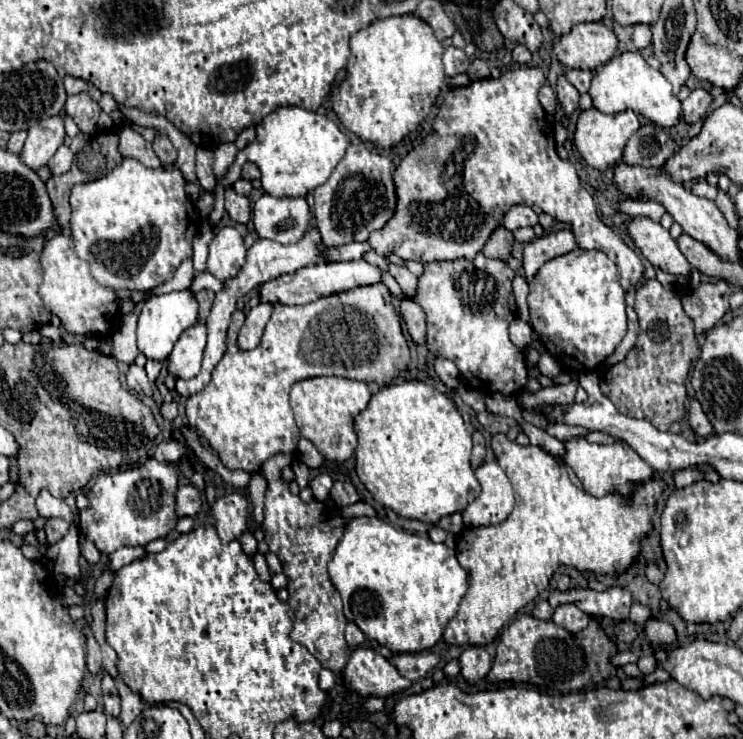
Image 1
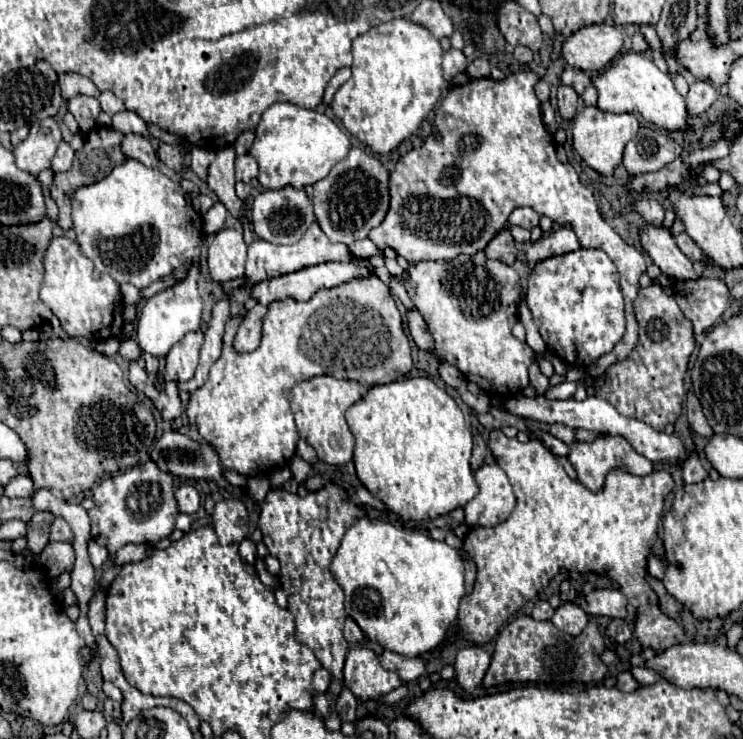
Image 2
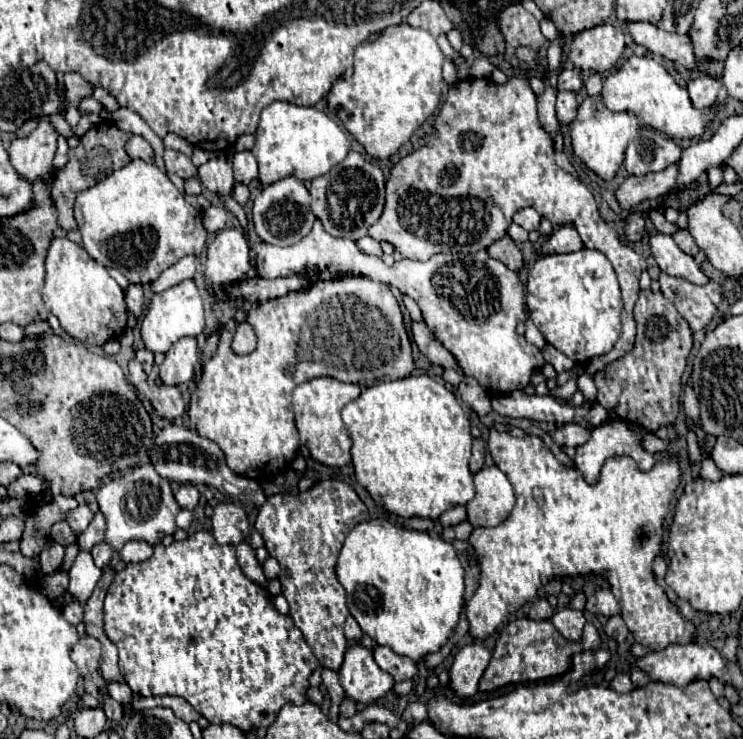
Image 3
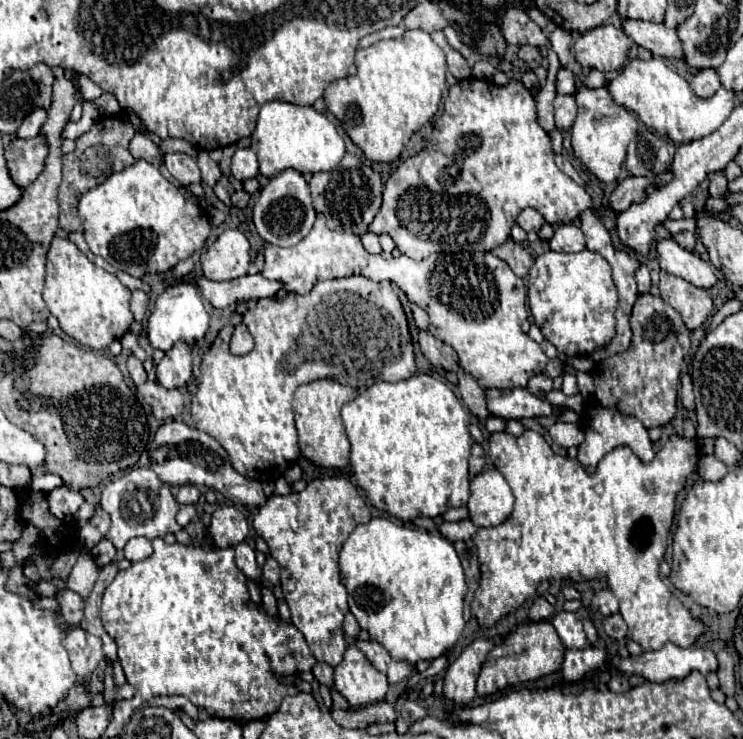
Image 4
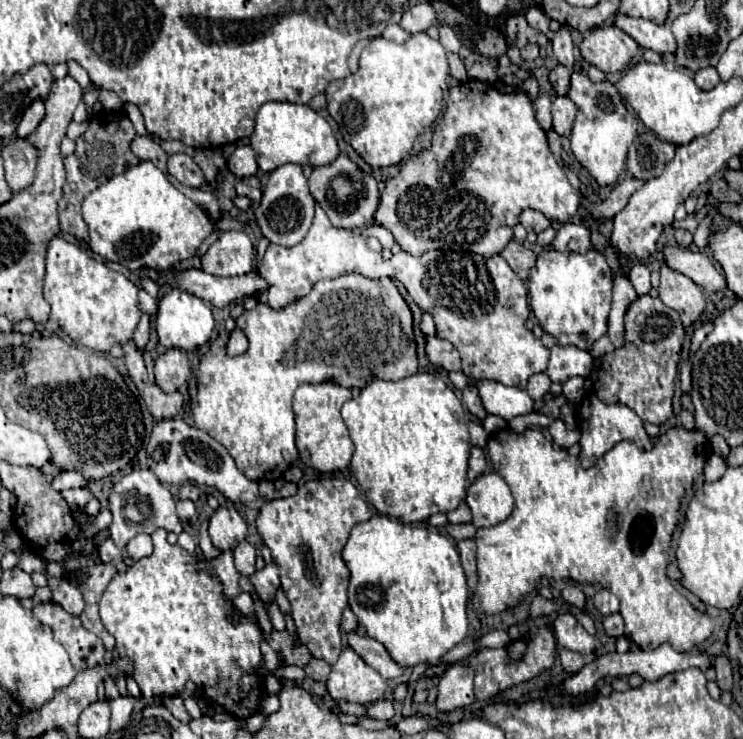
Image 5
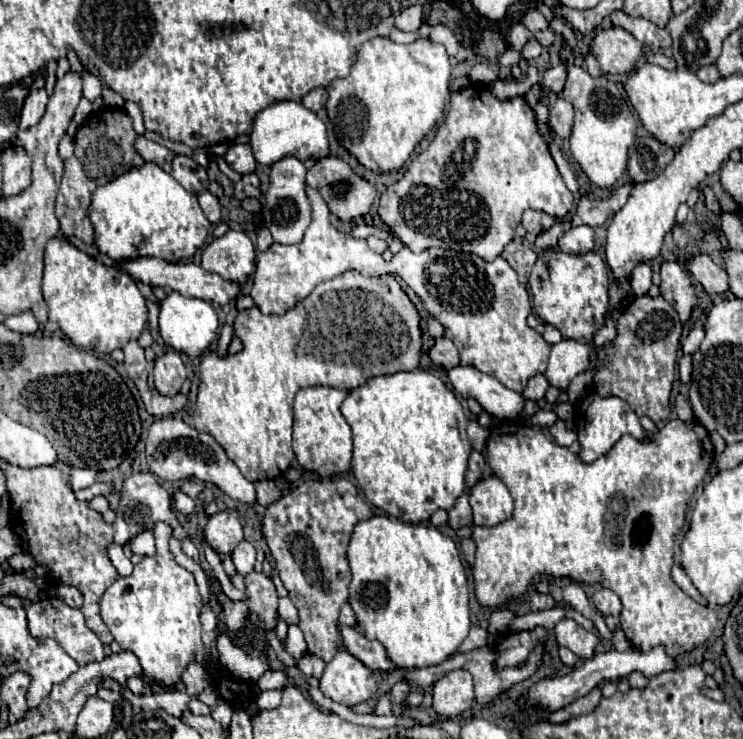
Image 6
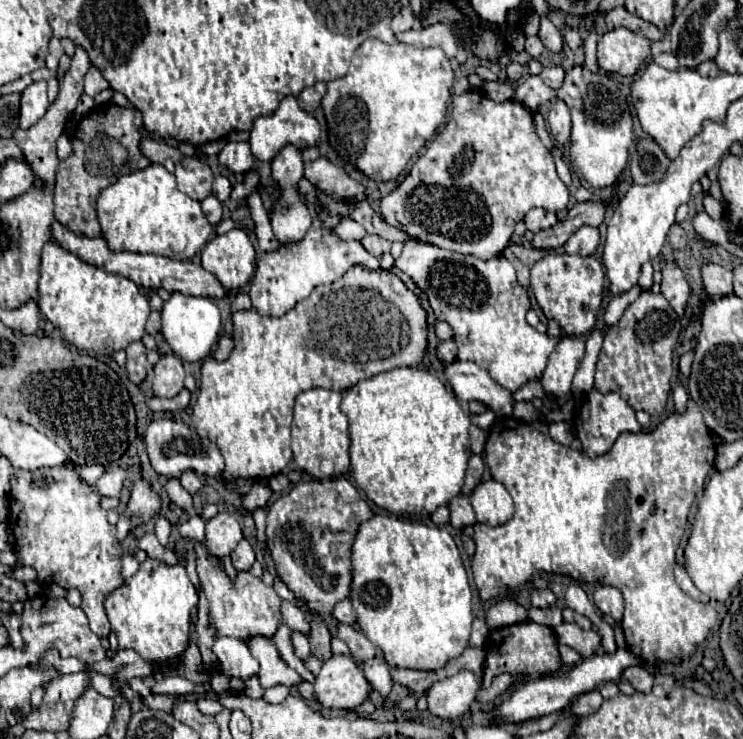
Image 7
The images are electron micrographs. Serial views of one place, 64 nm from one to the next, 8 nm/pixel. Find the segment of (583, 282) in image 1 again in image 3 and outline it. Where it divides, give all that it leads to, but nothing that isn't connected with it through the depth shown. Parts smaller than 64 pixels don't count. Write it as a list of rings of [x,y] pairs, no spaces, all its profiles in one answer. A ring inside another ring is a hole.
[[[582,248],[572,254],[544,254],[536,260],[536,264],[528,272],[526,282],[526,306],[530,310],[530,318],[536,328],[542,332],[548,344],[556,350],[572,358],[576,364],[586,364],[592,356],[600,356],[608,352],[620,336],[620,288],[610,260],[596,250]]]

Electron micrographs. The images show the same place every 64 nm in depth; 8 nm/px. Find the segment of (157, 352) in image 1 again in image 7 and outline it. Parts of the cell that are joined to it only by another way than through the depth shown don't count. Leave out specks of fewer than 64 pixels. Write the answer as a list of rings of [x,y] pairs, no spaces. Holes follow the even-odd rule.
[[[174,292],[168,302],[164,302],[162,310],[162,334],[168,342],[168,346],[174,350],[176,356],[180,356],[186,362],[200,362],[206,356],[210,356],[212,346],[218,342],[220,334],[220,310],[210,298],[202,296],[184,296],[180,292]]]

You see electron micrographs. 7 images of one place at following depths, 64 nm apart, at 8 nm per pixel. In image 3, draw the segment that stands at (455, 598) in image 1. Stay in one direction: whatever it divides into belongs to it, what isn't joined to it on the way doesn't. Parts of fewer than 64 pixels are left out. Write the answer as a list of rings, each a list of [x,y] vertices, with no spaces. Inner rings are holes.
[[[368,520],[358,524],[344,540],[336,574],[348,596],[348,610],[376,644],[388,646],[400,656],[418,662],[426,654],[438,652],[458,626],[464,604],[464,568],[450,542],[428,532],[394,526],[388,520]]]

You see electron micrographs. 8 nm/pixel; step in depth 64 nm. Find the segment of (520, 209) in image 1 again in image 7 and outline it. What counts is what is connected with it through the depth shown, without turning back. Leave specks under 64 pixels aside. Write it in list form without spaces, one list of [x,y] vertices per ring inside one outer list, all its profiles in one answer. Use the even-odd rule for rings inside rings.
[[[534,208],[532,212],[528,212],[524,222],[526,222],[526,228],[536,234],[536,232],[540,232],[544,228],[554,226],[558,222],[558,216],[554,212],[546,212],[544,208]]]

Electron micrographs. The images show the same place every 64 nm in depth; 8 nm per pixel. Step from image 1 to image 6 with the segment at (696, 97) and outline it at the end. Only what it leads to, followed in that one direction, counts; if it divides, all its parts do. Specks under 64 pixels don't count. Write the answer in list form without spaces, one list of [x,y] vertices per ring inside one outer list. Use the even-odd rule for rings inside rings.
[[[716,64],[702,66],[702,68],[700,68],[696,74],[698,74],[698,76],[700,76],[700,80],[704,80],[704,82],[716,82],[716,80],[720,78],[720,72],[718,72]]]

